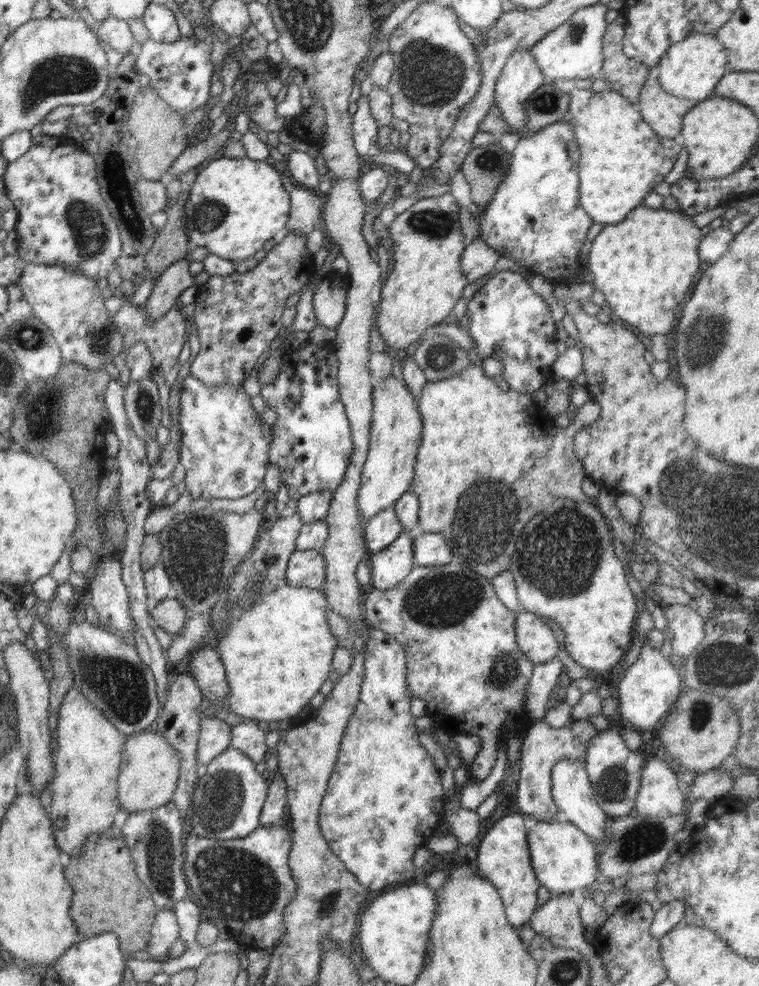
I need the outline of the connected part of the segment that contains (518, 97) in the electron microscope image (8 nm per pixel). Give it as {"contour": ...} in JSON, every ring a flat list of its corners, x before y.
{"contour":[[520,49,512,53,510,59,507,60,494,87,494,99,496,99,496,107,500,109,505,124,509,126,512,134,519,132,528,135,525,130,527,118,524,103,535,90,545,84,545,77,542,69,538,69,538,63,532,57,532,49]]}

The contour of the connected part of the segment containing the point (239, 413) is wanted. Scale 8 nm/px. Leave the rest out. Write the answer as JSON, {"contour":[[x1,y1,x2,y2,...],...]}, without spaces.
{"contour":[[192,375,186,377,183,385,177,382,173,385,169,394,170,438,168,443,162,445,160,459,152,466,153,478,164,480,170,477,178,462,182,463,185,468,185,479,181,490,188,492,193,500,200,503,215,498,244,498,262,484,270,465,267,452,271,439,271,427,256,422,258,413,254,411,250,403,251,397,246,394,242,385,243,382,208,388]]}

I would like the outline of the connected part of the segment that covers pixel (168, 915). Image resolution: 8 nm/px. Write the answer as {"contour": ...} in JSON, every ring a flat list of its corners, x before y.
{"contour":[[161,908,157,911,149,932,149,941,144,948,152,961,166,958,170,947,179,939,179,924,171,908]]}

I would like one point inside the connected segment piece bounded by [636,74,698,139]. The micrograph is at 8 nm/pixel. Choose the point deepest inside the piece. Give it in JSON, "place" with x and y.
{"place":[664,112]}

